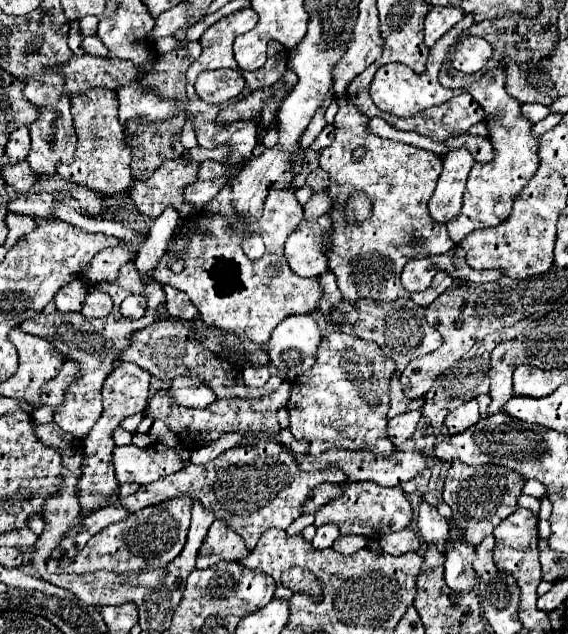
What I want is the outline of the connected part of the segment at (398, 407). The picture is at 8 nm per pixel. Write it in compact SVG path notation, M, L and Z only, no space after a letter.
M394 375L392 381L390 381L390 411L388 411L388 417L396 417L400 413L406 413L406 411L414 411L414 409L420 409L424 405L424 399L414 399L410 401L408 397L404 397L402 393L402 387L400 387L400 381L398 377Z

